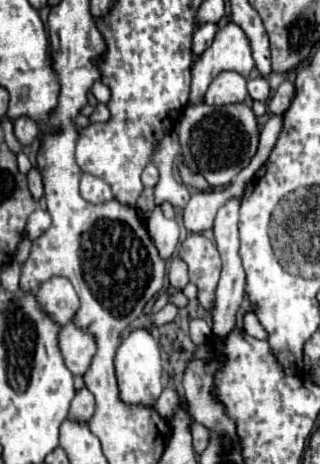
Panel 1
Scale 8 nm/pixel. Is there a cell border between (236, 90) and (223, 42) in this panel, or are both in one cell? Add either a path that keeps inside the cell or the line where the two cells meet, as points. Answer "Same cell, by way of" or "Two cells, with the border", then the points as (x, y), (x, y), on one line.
Two cells, with the border (202, 100), (211, 81), (224, 70), (236, 71), (238, 74), (248, 78)

